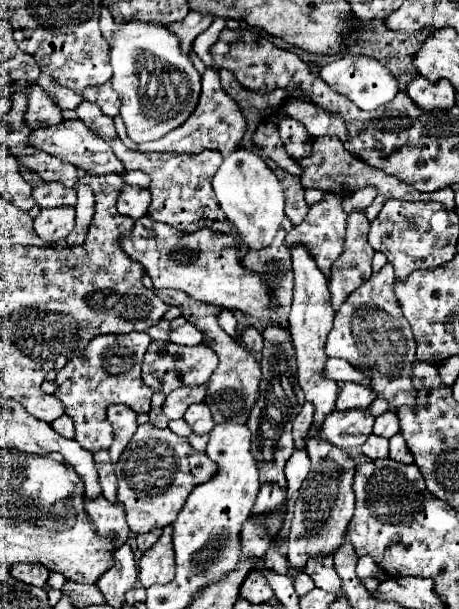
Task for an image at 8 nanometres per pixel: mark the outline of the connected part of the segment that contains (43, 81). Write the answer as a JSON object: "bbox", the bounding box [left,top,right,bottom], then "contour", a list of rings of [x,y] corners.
{"bbox":[28,74,84,110],"contour":[[[40,74],[38,79],[29,80],[28,83],[38,84],[62,110],[76,110],[78,106],[80,106],[80,102],[84,100],[80,94],[76,94],[76,92],[72,92],[70,88],[66,88],[66,86],[60,86],[52,76],[48,76],[48,74]]]}

